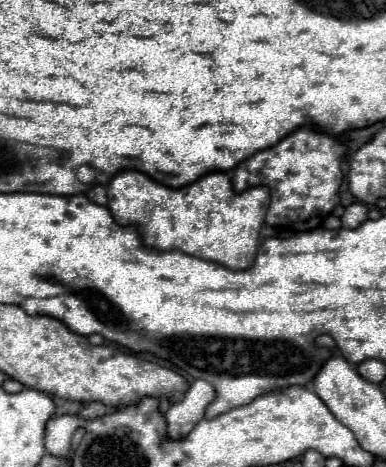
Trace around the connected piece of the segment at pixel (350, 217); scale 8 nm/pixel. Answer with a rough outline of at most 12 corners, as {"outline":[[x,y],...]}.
{"outline":[[362,203],[350,205],[342,215],[342,227],[356,229],[366,221]]}

